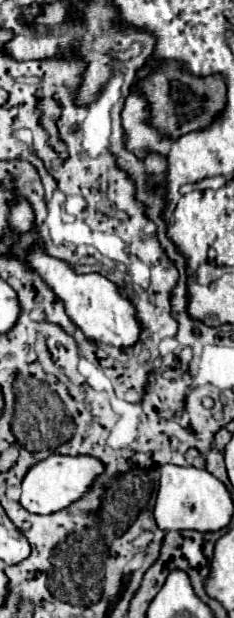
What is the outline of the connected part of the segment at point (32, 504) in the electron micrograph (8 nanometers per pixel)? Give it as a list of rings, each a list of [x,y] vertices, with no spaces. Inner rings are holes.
[[[53,453],[47,459],[35,463],[23,477],[23,493],[21,493],[21,507],[27,509],[29,513],[55,513],[65,509],[69,503],[77,501],[87,489],[89,483],[103,471],[103,463],[95,457],[89,455],[79,455],[79,457],[69,457],[69,455],[59,455]]]

